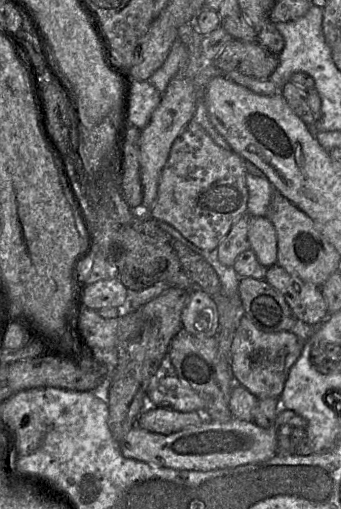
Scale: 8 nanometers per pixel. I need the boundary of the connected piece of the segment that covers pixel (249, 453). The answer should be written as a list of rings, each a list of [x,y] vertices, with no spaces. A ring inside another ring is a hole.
[[[281,409],[270,428],[257,426],[253,421],[232,418],[227,422],[206,421],[170,435],[149,432],[133,427],[119,442],[125,458],[158,467],[188,471],[213,471],[267,461],[276,456],[279,428],[283,425],[305,429],[307,421],[294,411]]]

